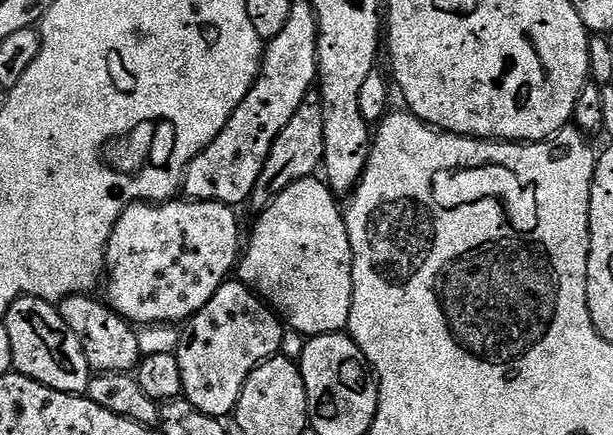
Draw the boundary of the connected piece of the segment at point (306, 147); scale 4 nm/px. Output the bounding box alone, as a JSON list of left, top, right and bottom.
[249,100,324,212]

